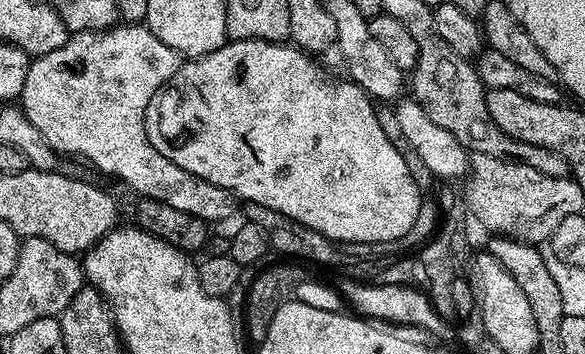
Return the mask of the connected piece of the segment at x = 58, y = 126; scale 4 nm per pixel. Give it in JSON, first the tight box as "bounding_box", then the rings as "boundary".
{"bounding_box":[18,23,238,223],"boundary":[[[116,23],[107,29],[101,29],[95,33],[72,33],[69,36],[67,44],[58,47],[58,51],[50,51],[46,55],[35,58],[29,64],[26,71],[26,84],[22,86],[18,98],[19,108],[23,109],[26,119],[30,119],[30,123],[40,132],[42,139],[52,148],[53,153],[72,157],[81,157],[84,161],[89,161],[94,168],[100,173],[105,173],[108,177],[117,177],[122,184],[128,189],[133,189],[137,194],[137,198],[158,199],[162,203],[170,203],[170,207],[174,207],[177,211],[186,211],[186,215],[198,215],[198,219],[209,223],[215,221],[224,221],[227,217],[232,217],[238,213],[238,198],[233,193],[226,191],[222,187],[218,187],[214,183],[210,183],[206,179],[198,179],[198,175],[190,175],[190,171],[182,171],[182,167],[178,167],[174,163],[170,163],[170,159],[166,159],[154,146],[150,143],[150,139],[146,135],[146,127],[144,126],[143,109],[148,106],[150,99],[154,99],[154,95],[163,87],[173,75],[180,70],[182,58],[170,47],[166,47],[166,43],[162,43],[162,39],[158,39],[158,35],[154,35],[144,23]]]}

